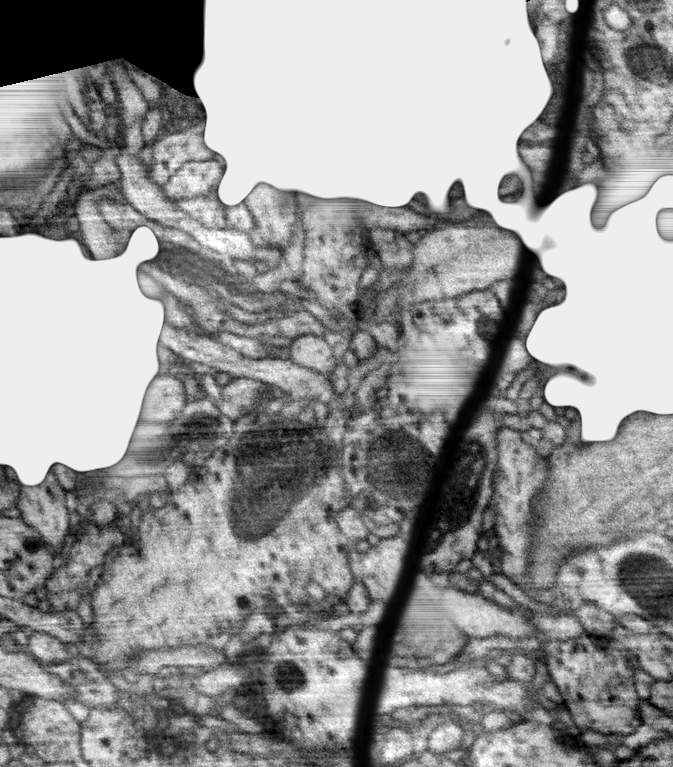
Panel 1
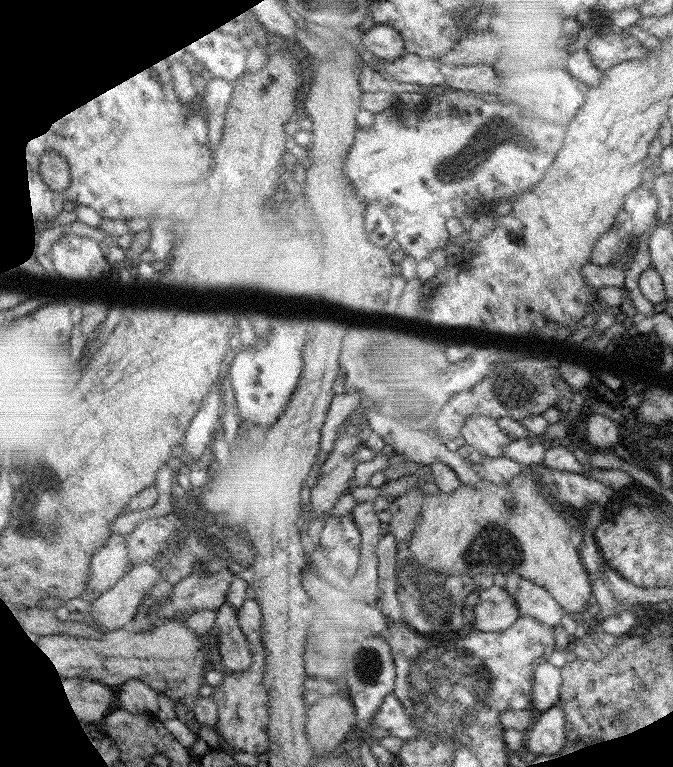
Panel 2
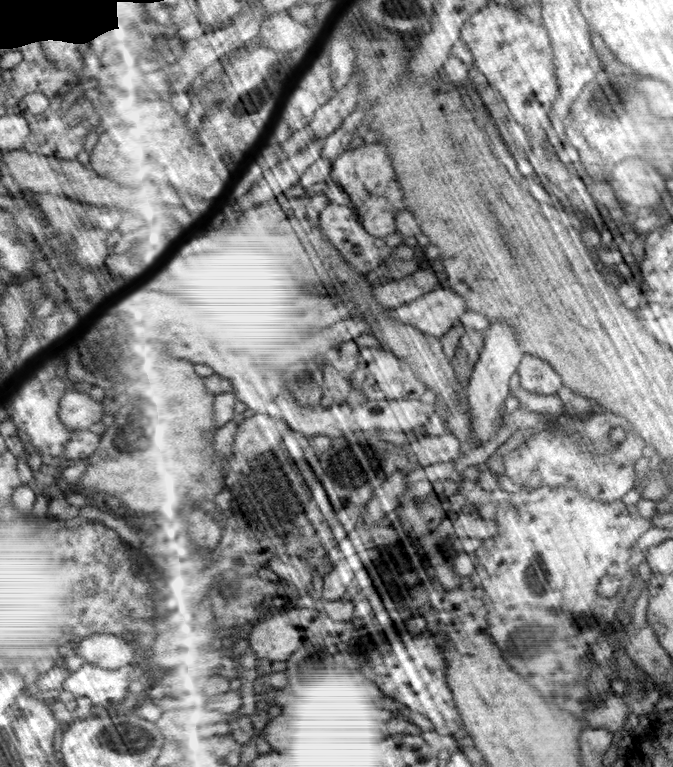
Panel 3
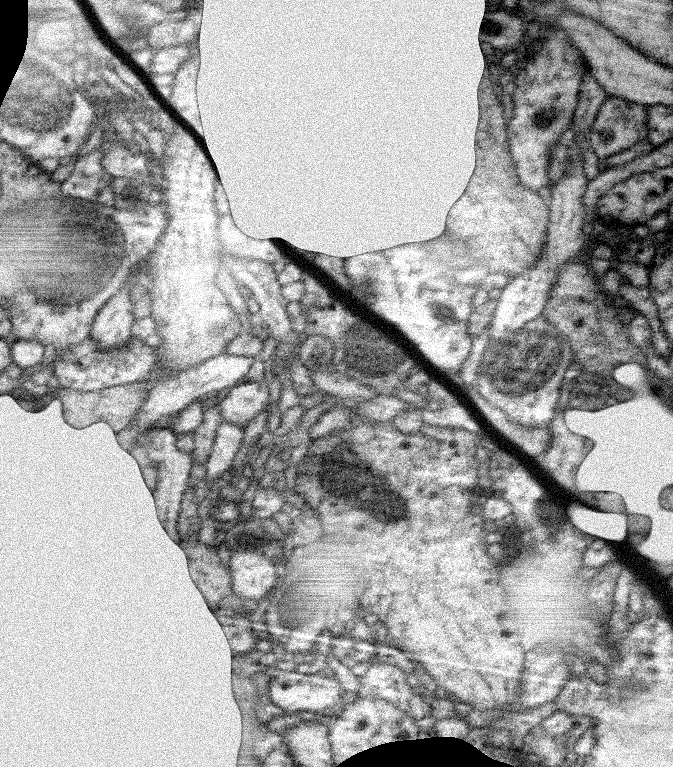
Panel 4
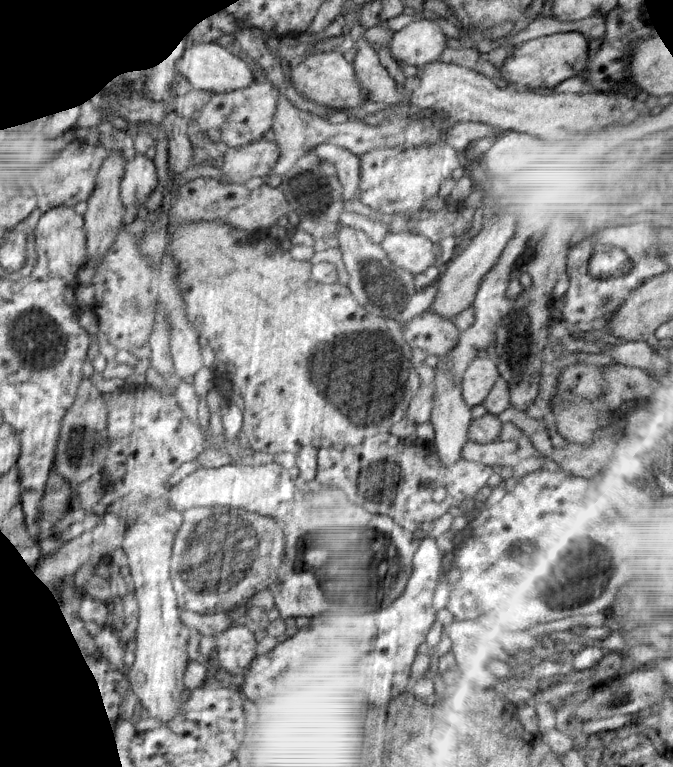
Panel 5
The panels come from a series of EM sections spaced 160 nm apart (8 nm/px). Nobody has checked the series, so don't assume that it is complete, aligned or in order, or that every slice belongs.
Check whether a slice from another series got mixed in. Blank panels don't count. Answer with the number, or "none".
none

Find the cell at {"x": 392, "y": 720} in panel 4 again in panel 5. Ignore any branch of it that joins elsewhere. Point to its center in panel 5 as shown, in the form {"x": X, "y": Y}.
{"x": 238, "y": 117}

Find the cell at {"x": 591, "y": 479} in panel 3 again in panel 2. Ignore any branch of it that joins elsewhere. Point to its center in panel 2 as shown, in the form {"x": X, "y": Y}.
{"x": 378, "y": 226}

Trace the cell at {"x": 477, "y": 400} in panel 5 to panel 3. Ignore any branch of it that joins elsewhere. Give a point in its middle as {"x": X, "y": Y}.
{"x": 259, "y": 434}

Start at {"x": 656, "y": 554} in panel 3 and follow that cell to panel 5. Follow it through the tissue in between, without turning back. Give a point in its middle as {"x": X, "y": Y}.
{"x": 0, "y": 447}

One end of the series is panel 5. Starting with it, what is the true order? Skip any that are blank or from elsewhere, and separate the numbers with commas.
5, 1, 4, 2, 3

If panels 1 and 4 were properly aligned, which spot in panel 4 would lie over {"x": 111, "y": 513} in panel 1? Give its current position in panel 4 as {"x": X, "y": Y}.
{"x": 350, "y": 631}

